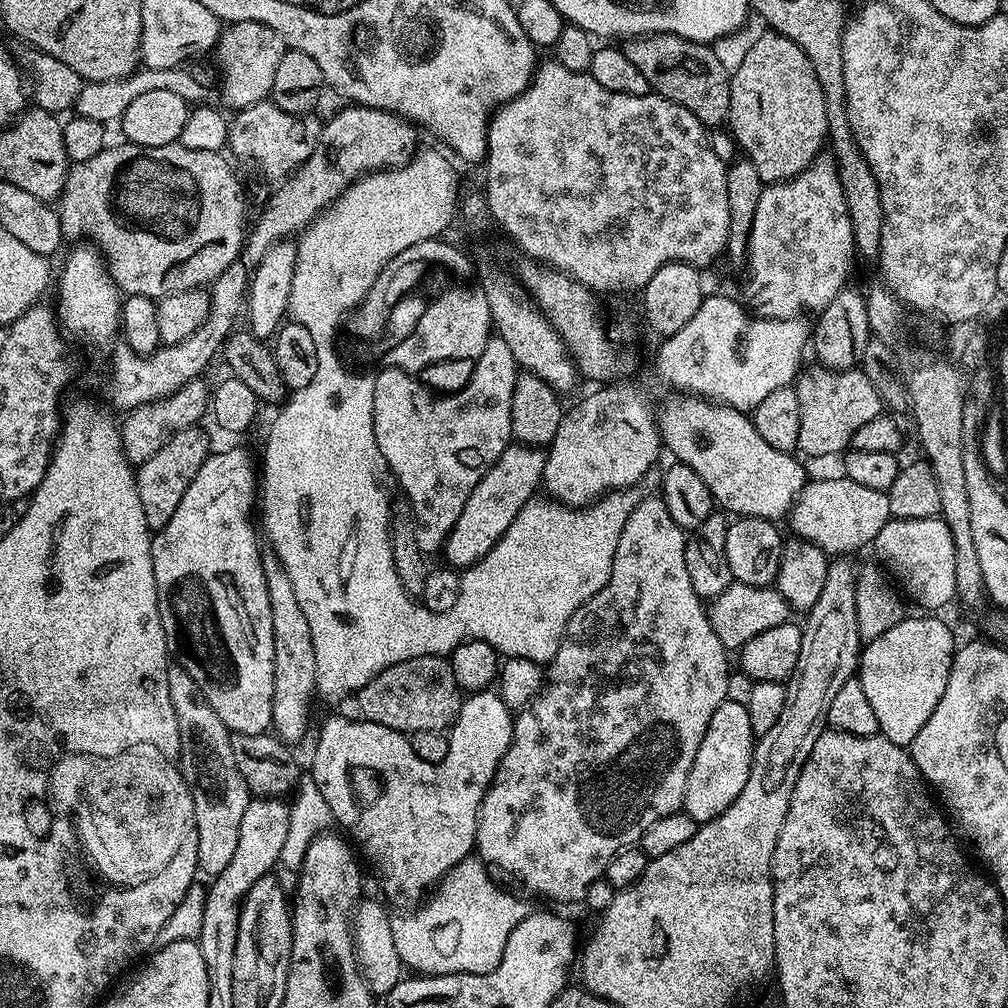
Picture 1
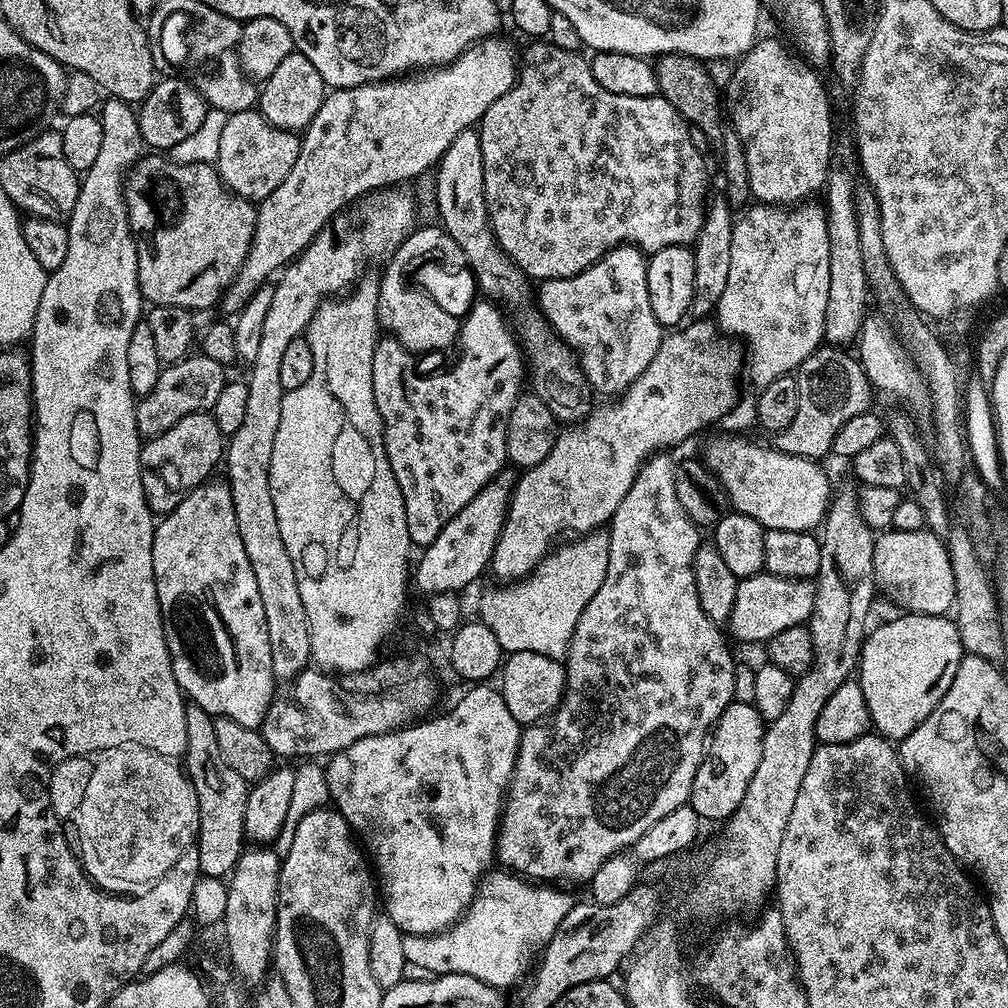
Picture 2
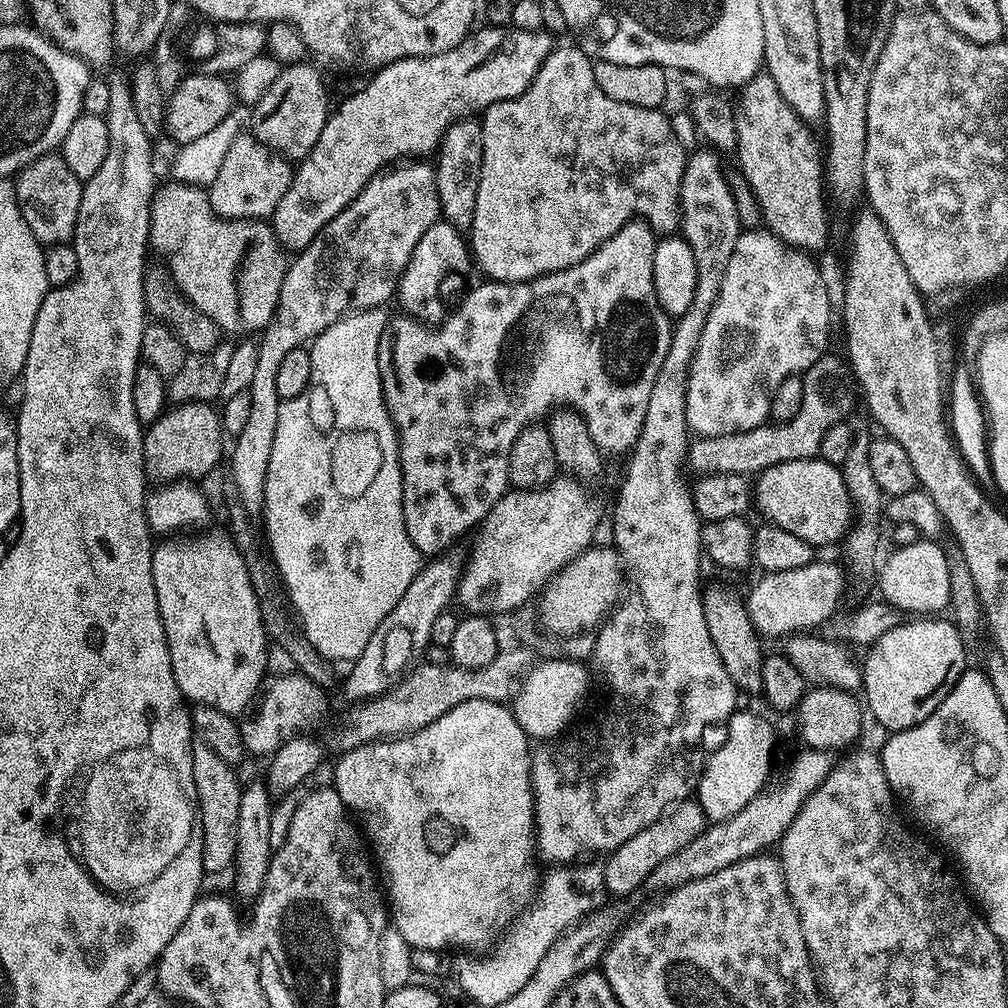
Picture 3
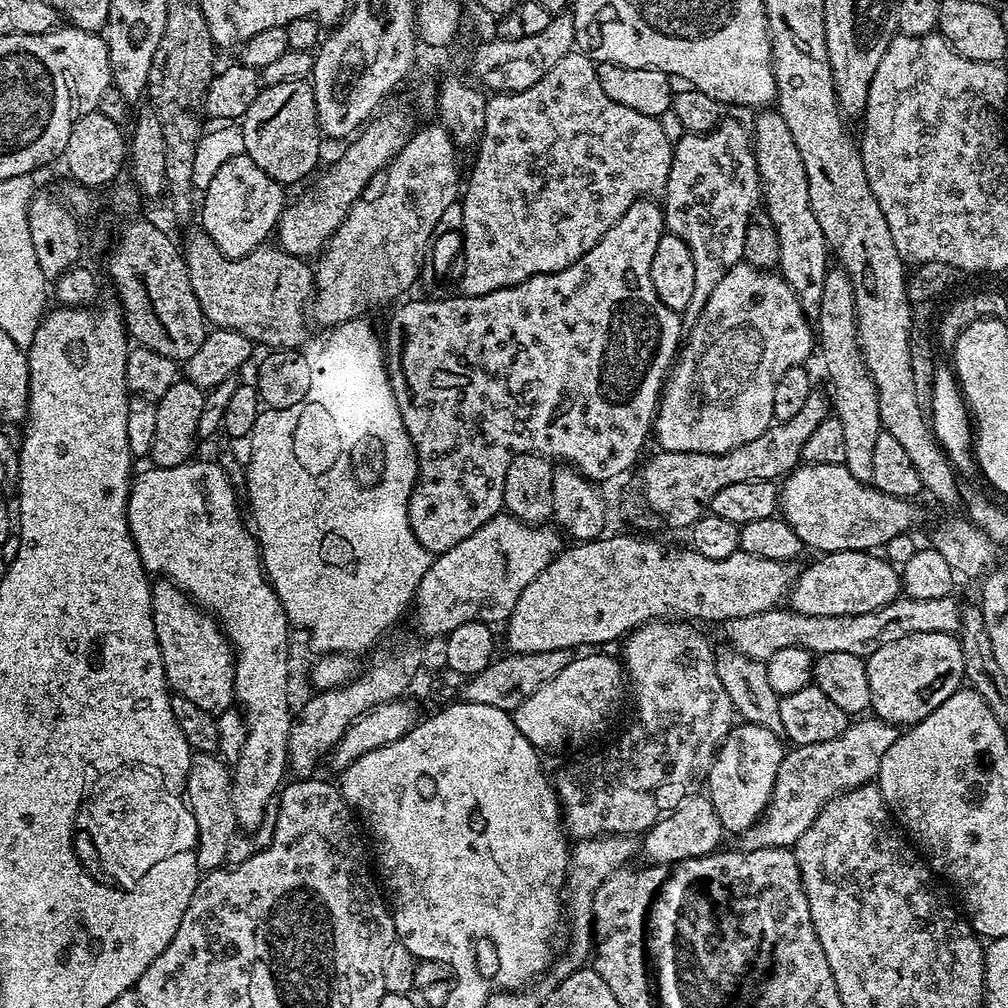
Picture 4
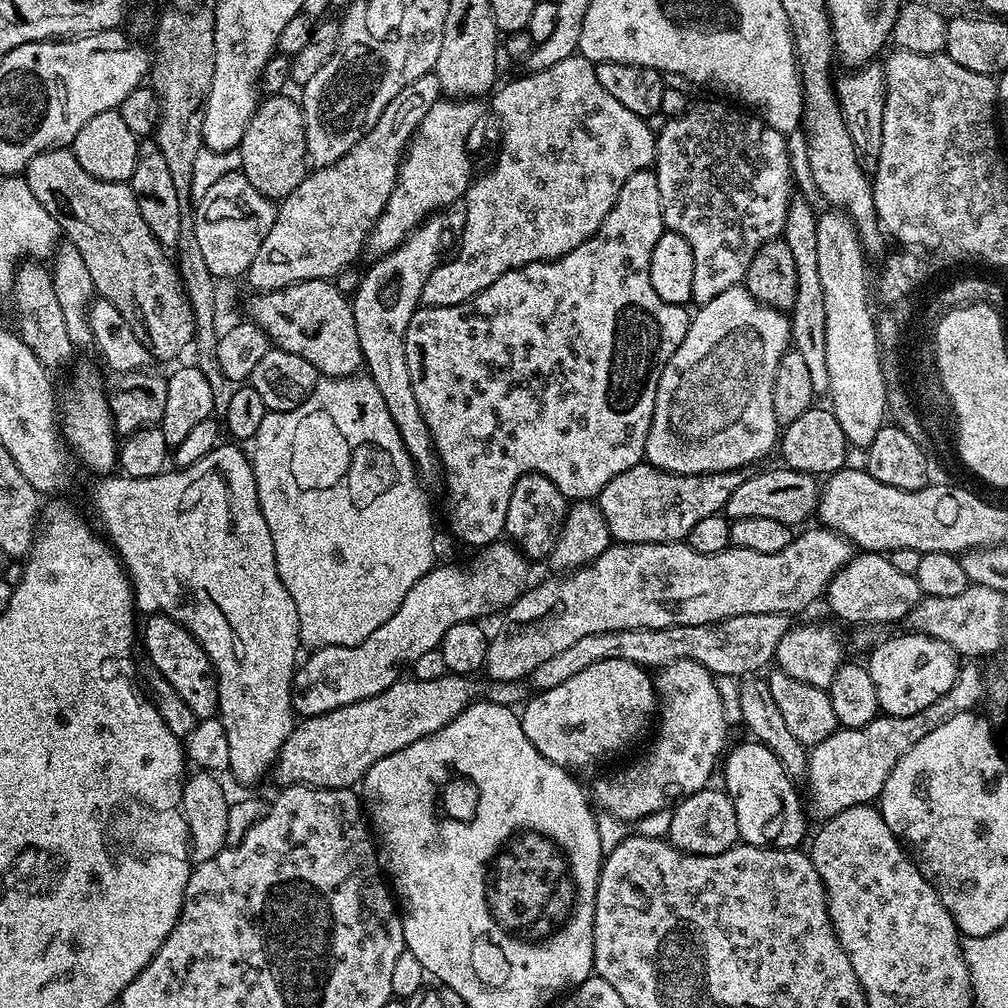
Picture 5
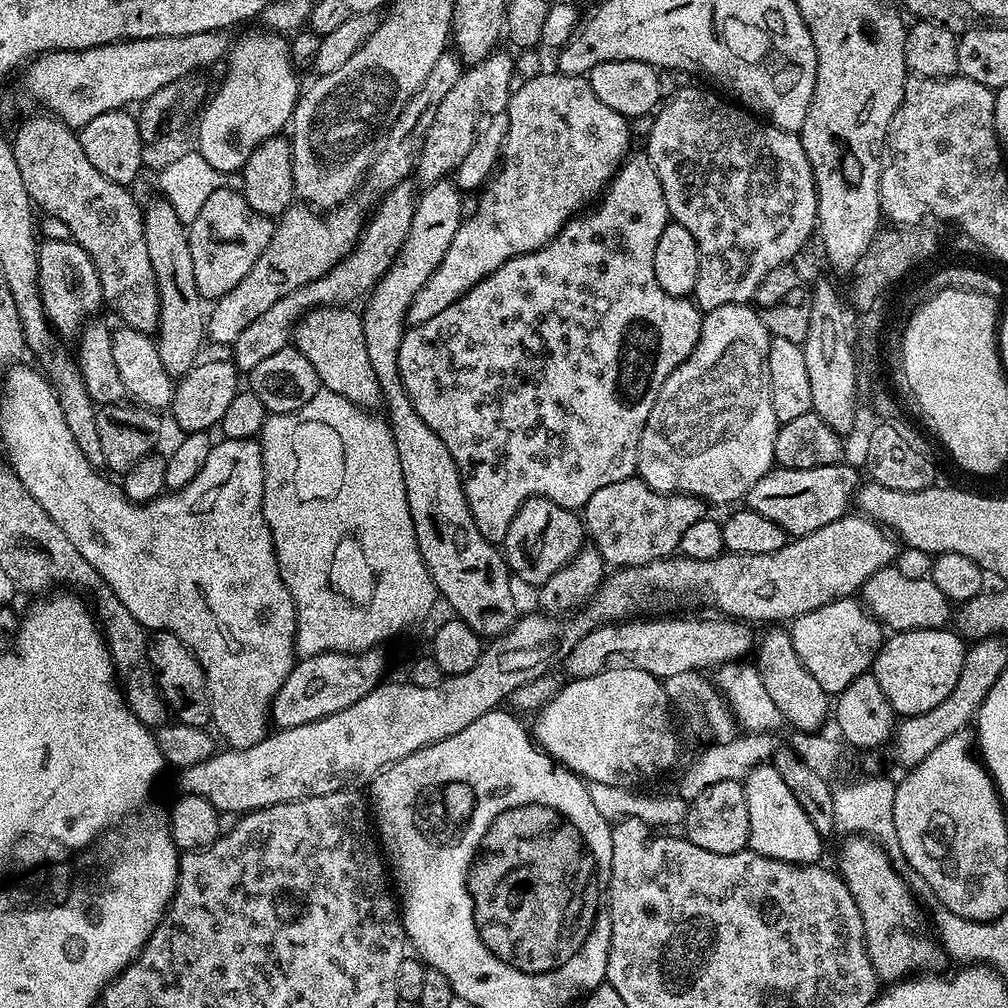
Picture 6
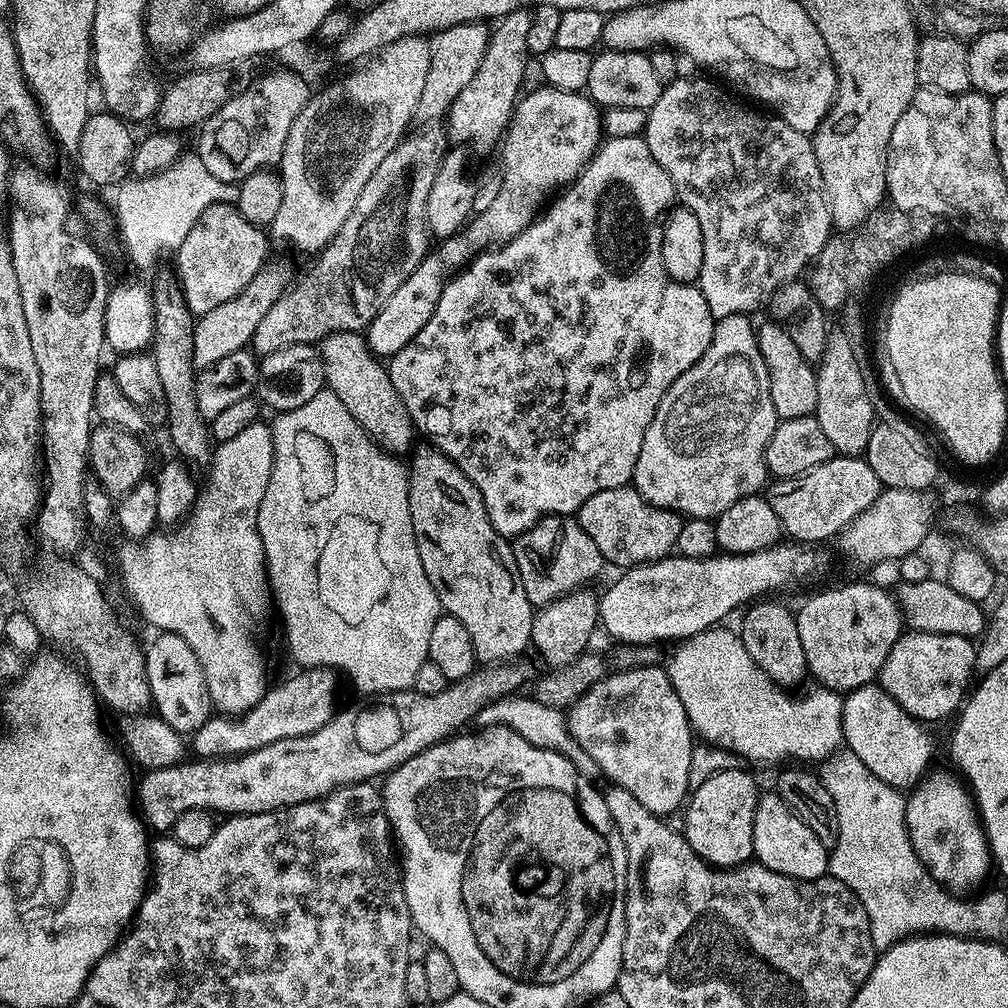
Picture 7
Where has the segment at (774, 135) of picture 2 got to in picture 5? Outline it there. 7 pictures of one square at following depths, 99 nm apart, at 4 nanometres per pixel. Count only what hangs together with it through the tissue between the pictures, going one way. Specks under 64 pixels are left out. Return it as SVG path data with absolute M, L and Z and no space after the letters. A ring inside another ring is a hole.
M793 198L786 214L786 226L782 233L782 239L790 251L794 254L794 267L798 270L798 298L794 300L794 306L790 309L790 323L792 326L792 344L794 351L802 354L806 361L806 367L810 373L810 379L814 381L814 390L818 394L827 393L830 386L830 370L826 368L826 301L822 298L822 281L818 275L818 219L817 209L812 209L806 201Z

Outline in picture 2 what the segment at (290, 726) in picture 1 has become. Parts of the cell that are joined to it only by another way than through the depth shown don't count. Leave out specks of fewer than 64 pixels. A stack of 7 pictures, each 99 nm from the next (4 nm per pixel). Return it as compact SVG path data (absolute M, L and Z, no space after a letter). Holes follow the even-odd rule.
M393 186L391 188L382 188L378 192L373 192L351 205L347 210L339 212L331 222L321 232L318 233L309 243L305 252L301 252L287 268L279 273L280 281L274 284L274 298L270 304L270 311L266 314L266 322L262 324L262 339L258 346L258 358L250 362L252 373L246 377L249 399L246 401L246 418L242 421L242 426L231 436L226 444L226 468L228 464L228 477L226 483L232 491L232 501L234 502L234 512L238 518L238 532L242 534L242 546L246 546L246 558L250 558L250 567L254 570L254 578L258 581L258 594L262 597L262 606L266 610L266 634L270 634L270 658L272 659L272 675L280 682L291 682L296 679L299 672L309 667L312 660L312 635L310 634L310 622L306 618L306 606L302 606L302 594L298 594L298 574L294 574L294 562L290 554L286 554L286 542L282 542L282 530L278 530L278 514L274 514L274 498L270 498L270 454L274 454L274 438L278 435L278 422L282 419L282 398L285 391L282 386L282 358L286 350L290 347L290 342L301 339L307 333L310 322L314 318L316 311L319 310L325 302L347 293L369 271L368 263L383 265L392 259L392 256L402 246L402 242L408 239L418 227L416 221L416 200L408 193L409 189L404 186Z

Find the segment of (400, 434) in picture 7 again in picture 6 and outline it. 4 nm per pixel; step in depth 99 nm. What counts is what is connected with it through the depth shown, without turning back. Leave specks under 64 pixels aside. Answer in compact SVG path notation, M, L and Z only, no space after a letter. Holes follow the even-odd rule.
M348 306L311 308L294 329L294 347L314 366L321 385L334 394L342 394L350 402L365 410L381 407L382 395L374 366L366 354L366 334L362 330L362 316Z

